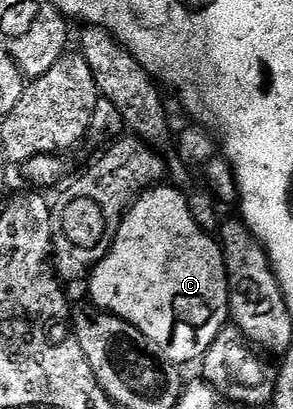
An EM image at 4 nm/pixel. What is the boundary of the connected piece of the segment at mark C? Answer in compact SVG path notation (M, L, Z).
M156 184L143 191L138 198L132 201L129 209L124 213L123 222L119 226L119 231L115 237L115 243L111 246L111 251L107 253L98 266L90 271L91 278L91 298L90 301L98 306L100 310L107 310L111 314L116 314L119 318L124 318L129 324L133 324L143 335L151 341L152 346L159 351L160 358L167 359L168 362L183 368L186 362L198 363L208 350L216 345L219 333L223 330L223 325L229 322L229 303L227 300L227 269L223 263L223 247L218 241L211 239L212 235L197 224L197 220L190 212L188 195L182 194L179 190L174 190L168 184Z

